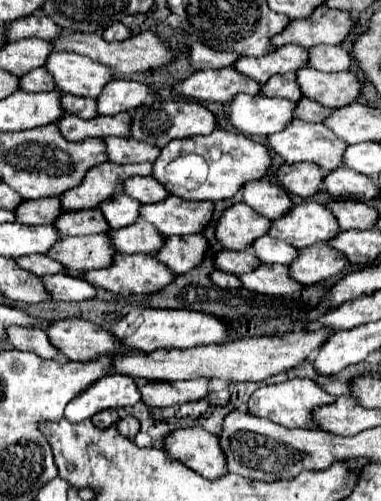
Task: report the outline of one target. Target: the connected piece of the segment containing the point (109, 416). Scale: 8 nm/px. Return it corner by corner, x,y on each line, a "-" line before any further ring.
109,408
109,410
101,410
101,412
97,412
97,414
91,418
91,422
93,422
95,426
99,426
99,428
107,428
107,426
115,424
117,418
119,418
119,416
117,416
117,410

